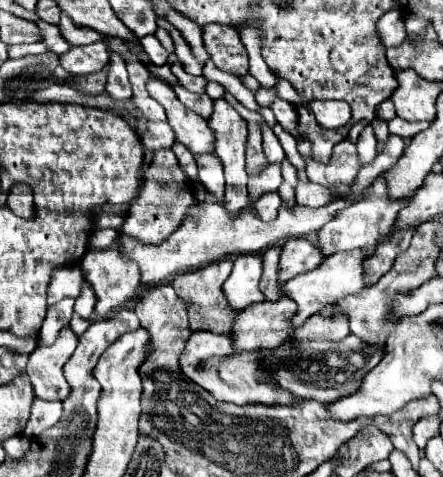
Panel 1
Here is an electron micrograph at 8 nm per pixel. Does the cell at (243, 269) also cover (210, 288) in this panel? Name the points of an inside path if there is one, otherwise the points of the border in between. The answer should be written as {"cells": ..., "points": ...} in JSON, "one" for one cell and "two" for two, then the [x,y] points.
{"cells":"two","points":[[233,258],[231,274],[228,276],[227,281],[222,284],[221,289],[228,306],[232,310],[239,311]]}

